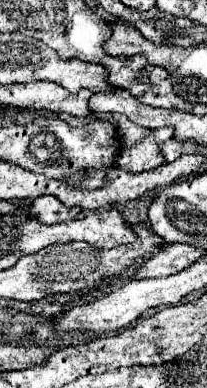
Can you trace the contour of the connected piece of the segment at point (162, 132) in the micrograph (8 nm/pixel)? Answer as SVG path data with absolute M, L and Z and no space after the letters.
M172 127L166 129L154 129L150 131L148 137L144 137L140 143L136 143L130 149L124 149L116 163L120 169L130 171L130 173L140 173L140 171L150 171L156 169L164 163L164 155L160 151L160 145L172 137Z

